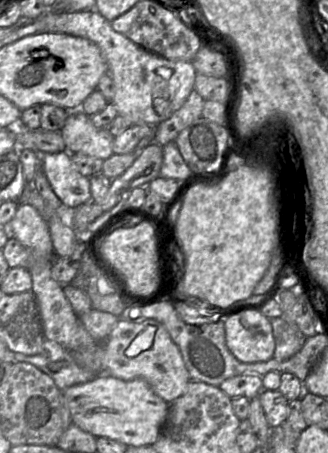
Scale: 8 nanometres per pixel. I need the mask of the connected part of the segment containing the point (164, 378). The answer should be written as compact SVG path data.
M119 319L103 343L103 369L106 374L124 381L145 380L167 403L182 396L190 381L178 346L166 328L154 319L141 322Z

